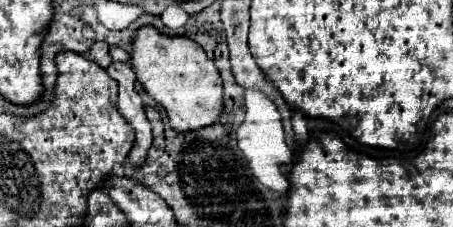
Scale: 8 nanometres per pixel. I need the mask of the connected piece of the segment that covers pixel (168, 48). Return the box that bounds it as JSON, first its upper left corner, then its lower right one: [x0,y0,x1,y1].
[129,25,223,131]

